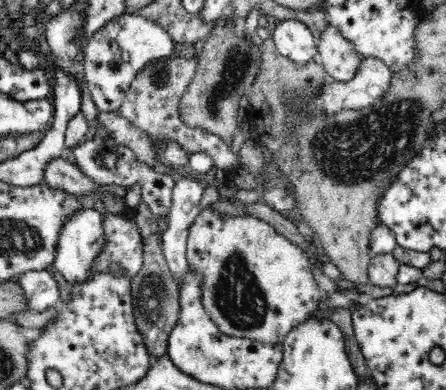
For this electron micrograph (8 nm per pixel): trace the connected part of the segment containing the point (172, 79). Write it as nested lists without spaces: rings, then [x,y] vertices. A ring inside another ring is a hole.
[[[198,54],[191,59],[174,56],[166,61],[156,61],[146,65],[125,93],[124,101],[118,112],[134,127],[147,131],[151,137],[160,139],[160,141],[170,138],[191,153],[200,153],[200,151],[207,153],[218,169],[230,171],[238,165],[237,154],[232,144],[228,144],[218,135],[206,132],[204,128],[188,127],[181,120],[179,111],[181,97],[185,94],[197,69]]]

